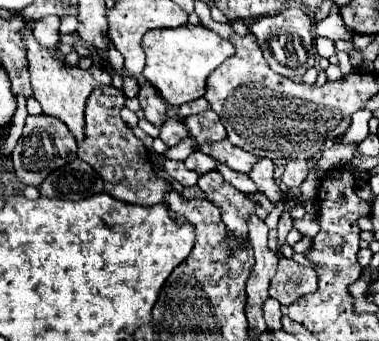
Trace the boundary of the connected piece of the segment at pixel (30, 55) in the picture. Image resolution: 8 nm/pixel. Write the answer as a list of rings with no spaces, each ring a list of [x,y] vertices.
[[[25,23],[23,39],[25,39],[25,47],[27,47],[27,61],[29,61],[33,95],[41,103],[45,115],[51,115],[51,117],[63,121],[69,127],[69,131],[75,135],[75,139],[83,141],[83,137],[85,137],[85,101],[87,101],[87,97],[91,95],[91,91],[95,87],[111,85],[111,73],[105,71],[102,65],[93,65],[87,71],[75,69],[75,67],[67,67],[65,61],[63,61],[61,51],[59,49],[41,47],[33,39],[31,29],[33,29],[33,23]]]

